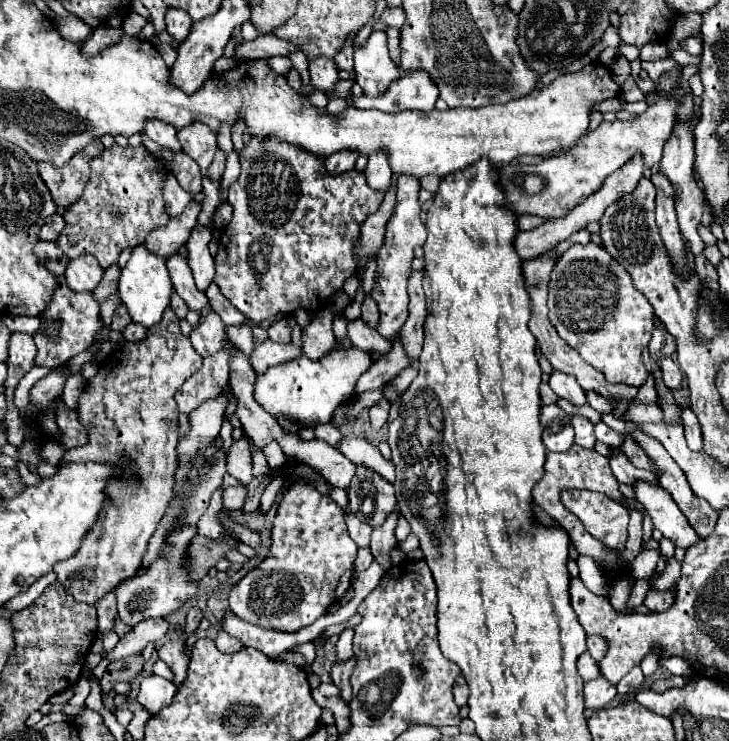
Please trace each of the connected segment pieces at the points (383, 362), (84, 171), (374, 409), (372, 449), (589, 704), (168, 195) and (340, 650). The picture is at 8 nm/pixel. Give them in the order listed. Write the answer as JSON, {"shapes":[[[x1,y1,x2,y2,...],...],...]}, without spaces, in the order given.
{"shapes":[[[396,341,388,355,374,361,370,365,370,369,360,375,360,379,356,381,356,387,354,387,354,395,360,395,360,393,372,391,372,389,380,389,408,365,412,365,412,359,404,353,402,343]],[[94,139,90,145,86,145,86,149,82,149,80,153,76,153,68,165,64,165,62,169,50,165,50,163,40,163,38,171,44,179,44,183,48,185,54,201,60,207,68,207,72,203,76,203,86,187,86,181,90,177,90,161,94,157,98,157,98,153,104,151,104,145,100,143,100,139]],[[380,399,376,405,370,407,370,425,372,425,372,429,380,431,386,425,388,411,390,411,390,403,386,399]],[[346,433,342,443,338,445,338,449,354,463,362,463,366,465,366,469,378,473,380,477,388,479,390,483,394,481,394,463,384,459,380,449,360,437,356,437,354,433]],[[604,677,584,683,584,707,586,709,604,709,616,697,616,687,610,685]],[[172,173,166,175,166,185,164,185,164,203,166,203,166,213,170,217,180,217,184,207,190,203,190,195,178,185,176,177]],[[346,629,338,643,336,643,336,659,334,659,334,665,336,663,342,663,342,661,348,661,354,657,354,651,352,651,352,637,354,637,354,631,352,629]]]}

